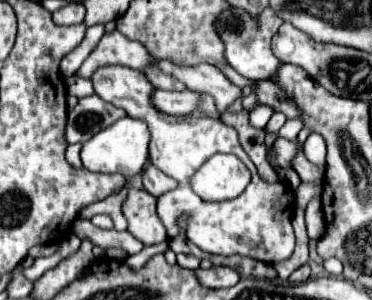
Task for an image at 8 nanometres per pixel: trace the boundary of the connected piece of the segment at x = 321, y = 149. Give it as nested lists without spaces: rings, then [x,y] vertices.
[[[311,133],[303,144],[303,152],[310,162],[318,165],[322,169],[323,173],[325,171],[326,163],[326,143],[322,136],[318,133]]]

